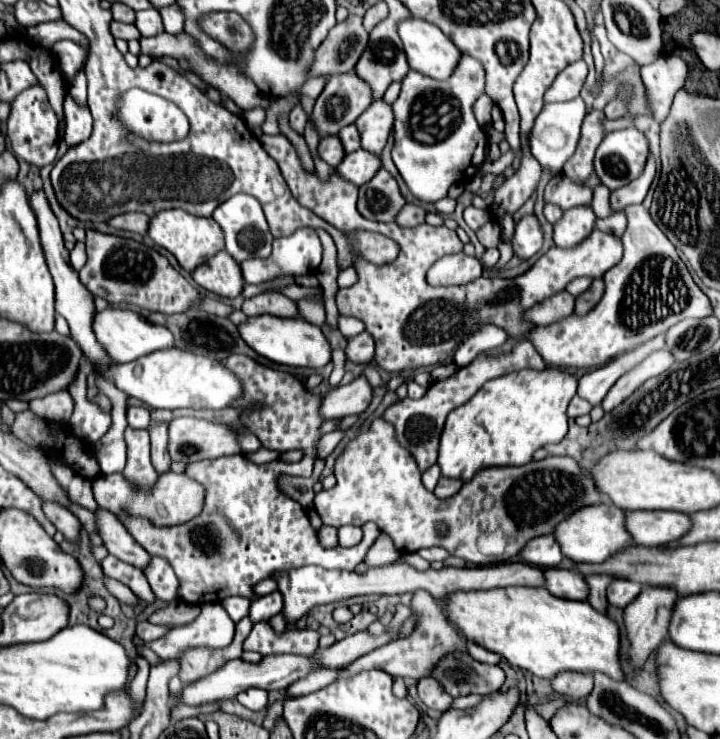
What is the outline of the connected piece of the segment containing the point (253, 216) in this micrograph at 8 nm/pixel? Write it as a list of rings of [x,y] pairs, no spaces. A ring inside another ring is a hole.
[[[235,194],[229,200],[225,200],[223,204],[219,204],[213,212],[213,220],[219,224],[219,228],[223,230],[225,236],[225,250],[227,254],[231,254],[233,260],[243,262],[249,256],[259,256],[259,258],[267,258],[271,254],[271,242],[273,236],[269,232],[267,220],[263,216],[261,204],[249,196],[249,194]]]

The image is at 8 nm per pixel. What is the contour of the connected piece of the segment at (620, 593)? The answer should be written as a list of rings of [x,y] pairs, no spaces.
[[[613,580],[611,586],[607,588],[607,600],[613,604],[613,606],[619,606],[619,608],[625,608],[631,600],[635,600],[635,596],[641,592],[643,584],[639,582],[633,582],[633,580]]]

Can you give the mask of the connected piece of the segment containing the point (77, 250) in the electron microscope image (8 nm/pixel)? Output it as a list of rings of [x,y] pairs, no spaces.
[[[77,242],[77,244],[75,244],[75,248],[73,248],[73,252],[71,252],[71,266],[73,266],[75,270],[81,270],[81,268],[85,266],[85,262],[87,262],[85,244]]]

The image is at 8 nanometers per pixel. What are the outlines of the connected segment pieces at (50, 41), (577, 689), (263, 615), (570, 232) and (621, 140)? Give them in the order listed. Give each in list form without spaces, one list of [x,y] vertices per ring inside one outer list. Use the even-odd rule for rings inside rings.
[[[59,20],[59,22],[45,22],[45,24],[39,24],[39,26],[33,26],[27,30],[29,38],[37,44],[43,44],[43,46],[53,46],[55,42],[59,40],[73,40],[81,46],[85,46],[87,54],[89,54],[89,40],[85,40],[83,34],[79,34],[75,28],[71,28],[65,20]]]
[[[563,672],[553,678],[553,690],[561,696],[585,702],[593,688],[593,676],[575,674],[575,672]]]
[[[271,592],[267,596],[261,596],[257,600],[253,600],[251,610],[249,610],[249,618],[251,622],[267,622],[271,616],[279,614],[283,608],[283,598],[281,592]]]
[[[579,206],[563,212],[563,218],[553,226],[553,240],[559,248],[573,248],[593,232],[595,214],[591,206]]]
[[[637,128],[609,132],[595,154],[595,174],[609,190],[635,180],[647,160],[649,144]]]

